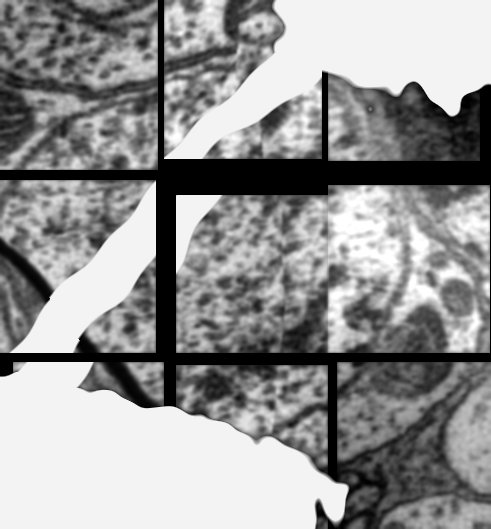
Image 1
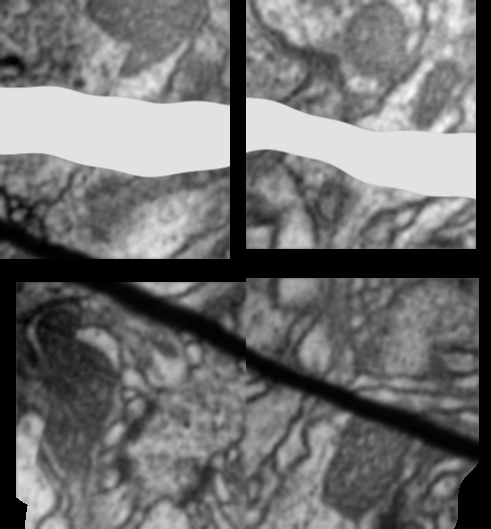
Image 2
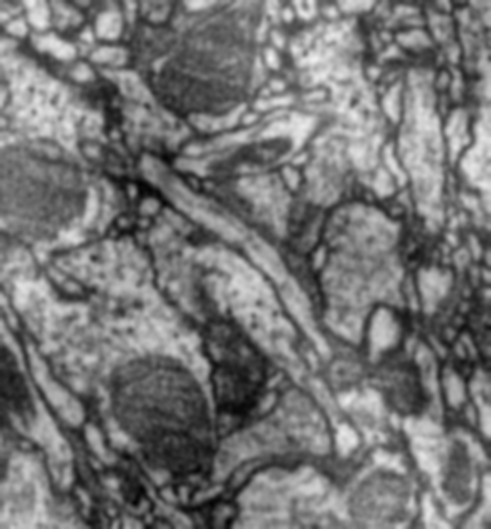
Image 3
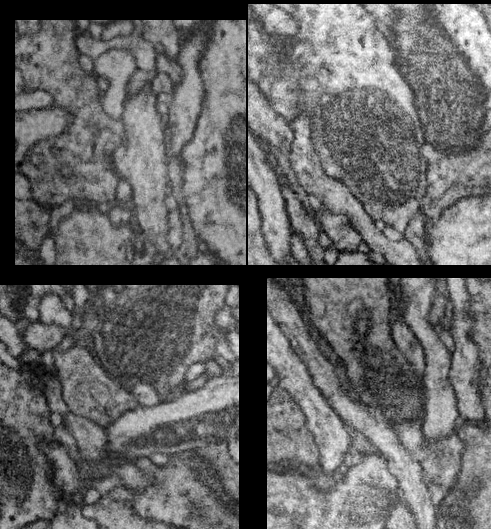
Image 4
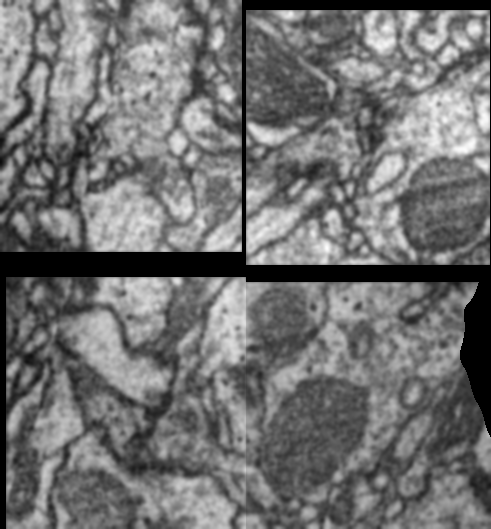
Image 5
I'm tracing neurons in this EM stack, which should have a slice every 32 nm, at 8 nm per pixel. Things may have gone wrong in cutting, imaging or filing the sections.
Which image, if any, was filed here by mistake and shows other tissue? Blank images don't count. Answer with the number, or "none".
1

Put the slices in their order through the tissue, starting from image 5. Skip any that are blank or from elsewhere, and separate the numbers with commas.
5, 2, 3, 4

